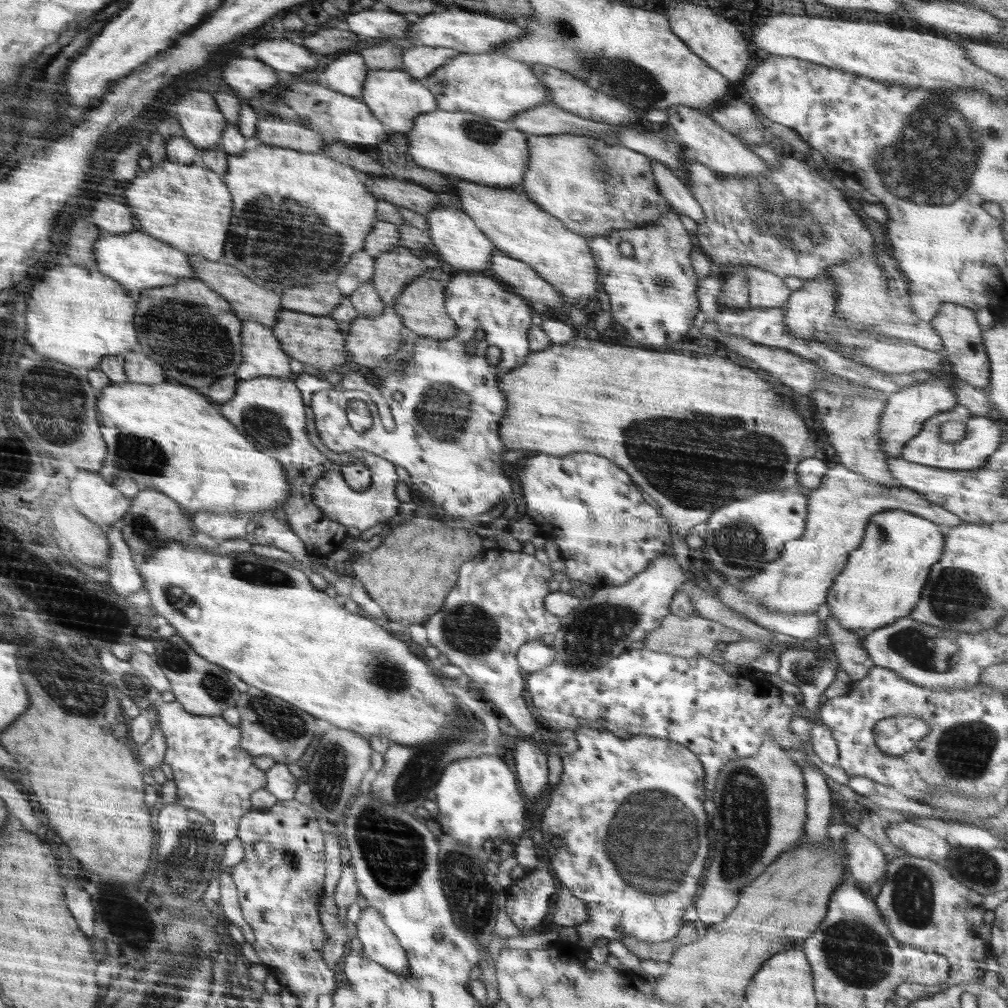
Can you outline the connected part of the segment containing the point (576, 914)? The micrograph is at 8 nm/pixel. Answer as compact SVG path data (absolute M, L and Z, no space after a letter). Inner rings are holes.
M559 887L549 920L549 923L573 927L582 924L582 922L588 922L586 902L572 895L570 889Z

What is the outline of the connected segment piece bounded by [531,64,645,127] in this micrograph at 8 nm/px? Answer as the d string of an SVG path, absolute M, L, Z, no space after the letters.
M542 64L531 65L531 70L537 78L540 78L545 83L546 89L550 91L550 97L553 98L550 104L558 108L595 122L622 127L633 127L645 122L641 113L631 110L631 107L622 102L622 100L619 100L619 98L614 97L614 95L602 93L602 91L596 91L594 87L590 87L584 80L575 78L568 72L563 72L552 66L543 66Z

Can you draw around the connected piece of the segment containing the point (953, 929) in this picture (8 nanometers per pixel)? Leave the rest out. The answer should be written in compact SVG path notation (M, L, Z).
M901 853L887 864L884 884L881 886L878 896L874 898L874 902L880 909L882 921L886 923L886 928L890 929L890 934L894 935L894 938L906 945L942 953L950 961L950 974L946 982L934 985L904 982L897 986L895 998L900 997L910 1001L918 1001L966 982L982 982L987 970L986 962L984 962L987 957L986 944L978 938L976 930L984 922L984 912L986 912L984 897L974 892L970 887L966 888L966 886L958 884L958 881L950 876L950 872L946 868L938 866L936 862L930 862L930 860L924 860L924 858L914 858L912 855Z

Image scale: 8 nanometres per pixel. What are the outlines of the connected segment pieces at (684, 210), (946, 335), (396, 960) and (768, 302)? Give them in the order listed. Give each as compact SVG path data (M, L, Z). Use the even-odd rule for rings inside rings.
M652 159L652 171L657 188L666 197L672 210L690 216L697 223L704 220L704 211L700 203L694 199L689 188L671 172L667 165Z
M953 302L939 303L938 313L932 317L931 326L942 338L947 360L953 366L952 375L976 388L988 389L990 382L990 361L982 342L982 333L976 321L975 311Z
M372 906L362 908L356 928L356 938L362 942L362 950L370 960L400 976L408 974L406 951L400 946L392 930L386 926L378 910L374 910Z
M754 266L744 271L748 273L749 306L766 309L786 304L790 290L783 277Z

